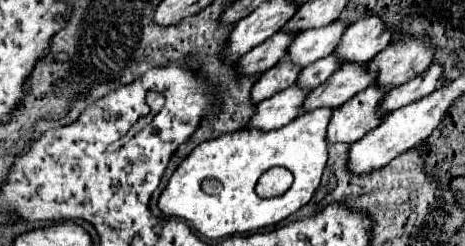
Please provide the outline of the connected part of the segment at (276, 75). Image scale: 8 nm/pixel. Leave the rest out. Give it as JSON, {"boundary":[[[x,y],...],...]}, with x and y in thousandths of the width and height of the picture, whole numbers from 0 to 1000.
{"boundary":[[[602,244],[589,276],[572,285],[546,333],[546,350],[538,366],[538,415],[559,423],[563,407],[589,390],[594,374],[628,350],[637,333],[637,317],[641,317],[641,293],[645,293],[645,276],[624,276],[624,260],[606,260],[606,244]]]}

